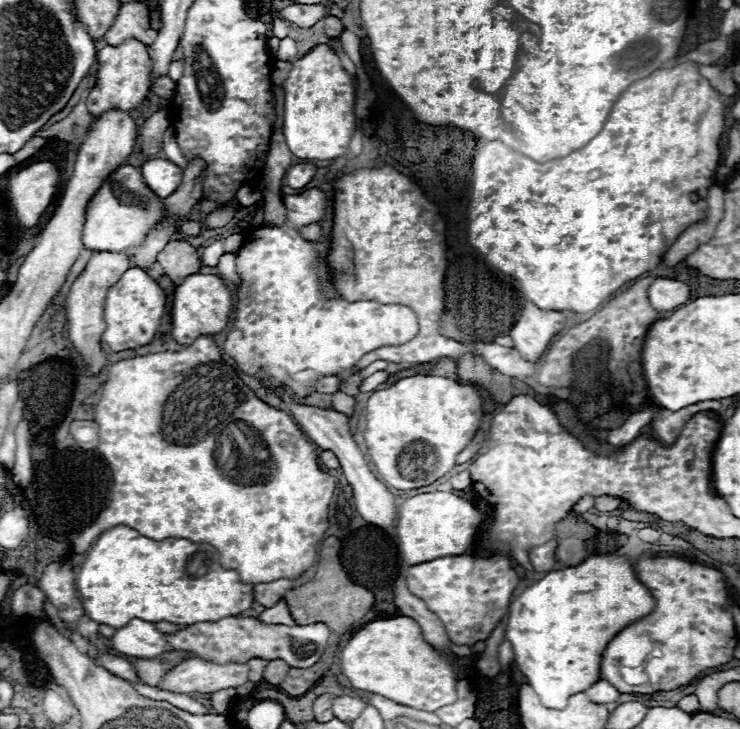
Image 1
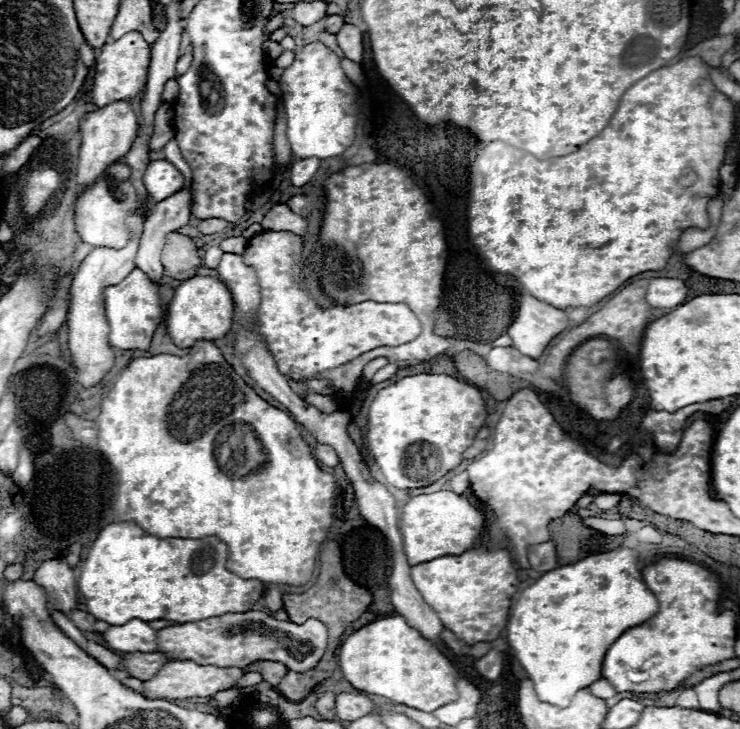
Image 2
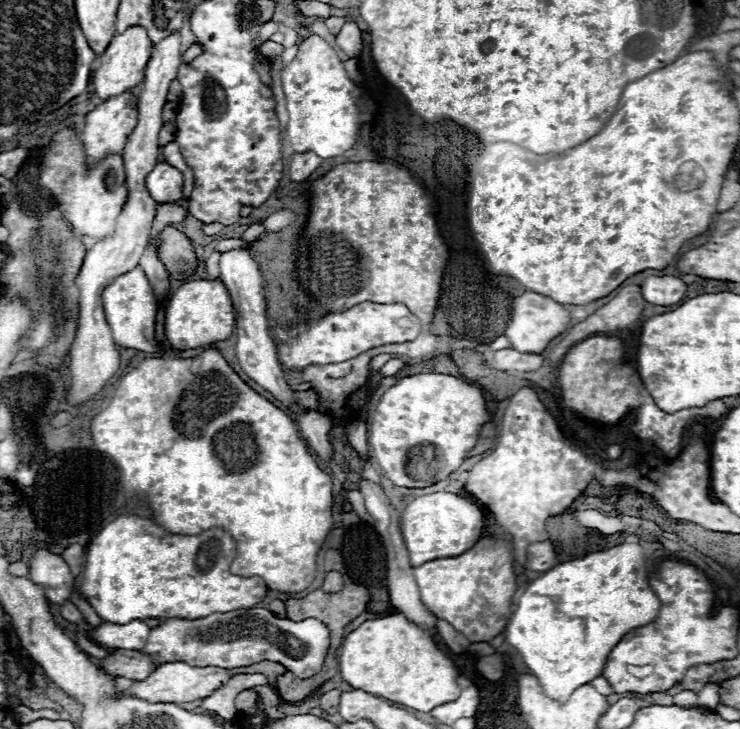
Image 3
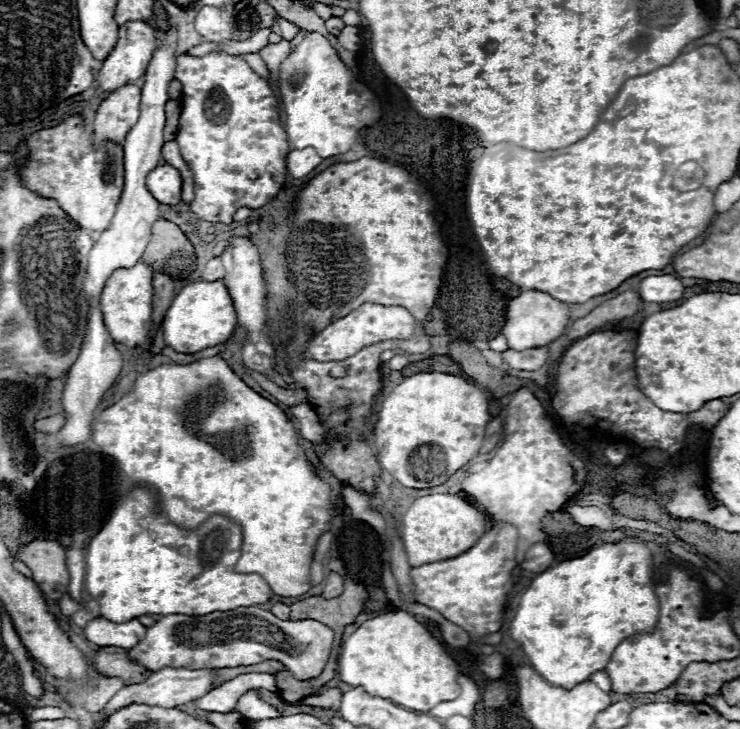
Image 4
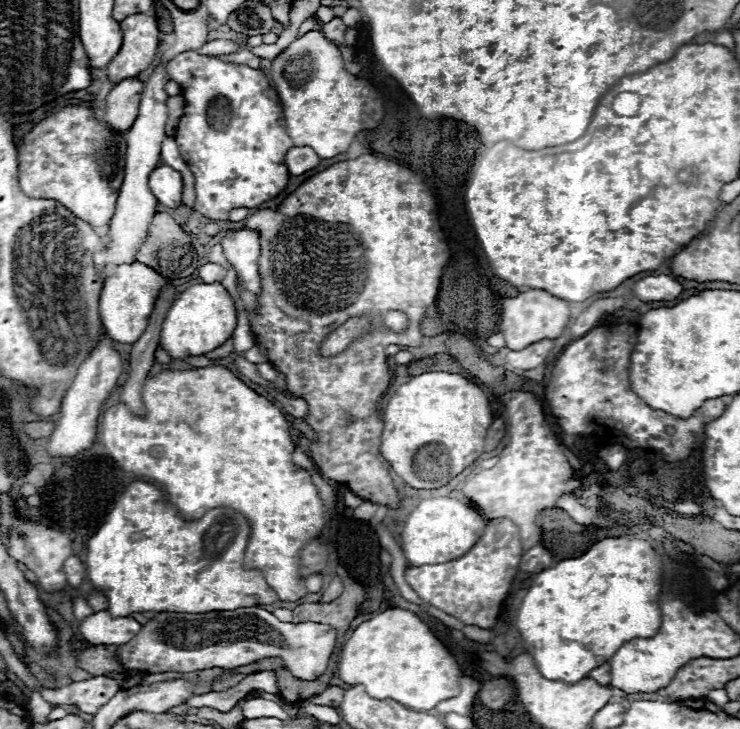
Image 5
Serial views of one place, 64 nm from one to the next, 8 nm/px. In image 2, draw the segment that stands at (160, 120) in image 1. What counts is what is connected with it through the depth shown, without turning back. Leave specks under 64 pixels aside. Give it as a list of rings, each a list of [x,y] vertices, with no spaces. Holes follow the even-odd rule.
[[[164,102],[156,114],[154,114],[154,130],[152,130],[152,136],[148,140],[148,146],[152,152],[158,152],[164,148],[164,144],[174,138],[174,128],[172,128],[172,118],[174,116],[174,110],[168,102]]]

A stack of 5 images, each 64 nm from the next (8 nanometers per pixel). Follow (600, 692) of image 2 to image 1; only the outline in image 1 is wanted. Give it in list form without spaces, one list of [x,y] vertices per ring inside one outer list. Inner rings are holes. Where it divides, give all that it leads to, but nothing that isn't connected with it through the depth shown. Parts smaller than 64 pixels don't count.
[[[598,680],[596,684],[592,684],[588,690],[586,690],[586,696],[592,700],[592,702],[598,702],[598,704],[610,704],[610,702],[616,702],[620,698],[620,692],[606,680]]]

